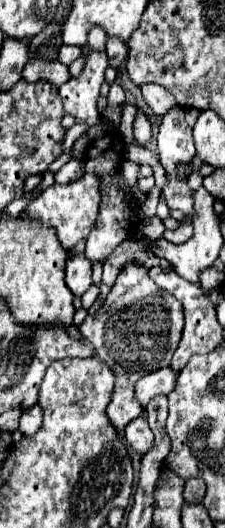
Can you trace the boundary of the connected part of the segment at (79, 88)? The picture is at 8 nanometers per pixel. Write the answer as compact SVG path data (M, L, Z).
M84 48L84 70L80 76L70 78L66 84L58 88L58 94L64 104L64 112L70 114L76 122L98 126L102 122L102 114L98 110L100 86L104 82L104 72L108 68L106 52L98 52L94 48Z

